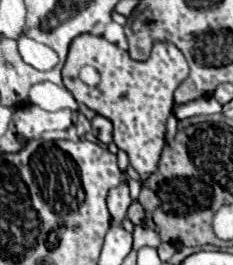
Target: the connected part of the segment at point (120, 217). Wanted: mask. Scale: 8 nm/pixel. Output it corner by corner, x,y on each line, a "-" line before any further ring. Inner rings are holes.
128,182
120,184
114,190
110,190
108,194
108,210
112,214
112,224
114,226
121,226
123,220
126,218
126,210
132,203

